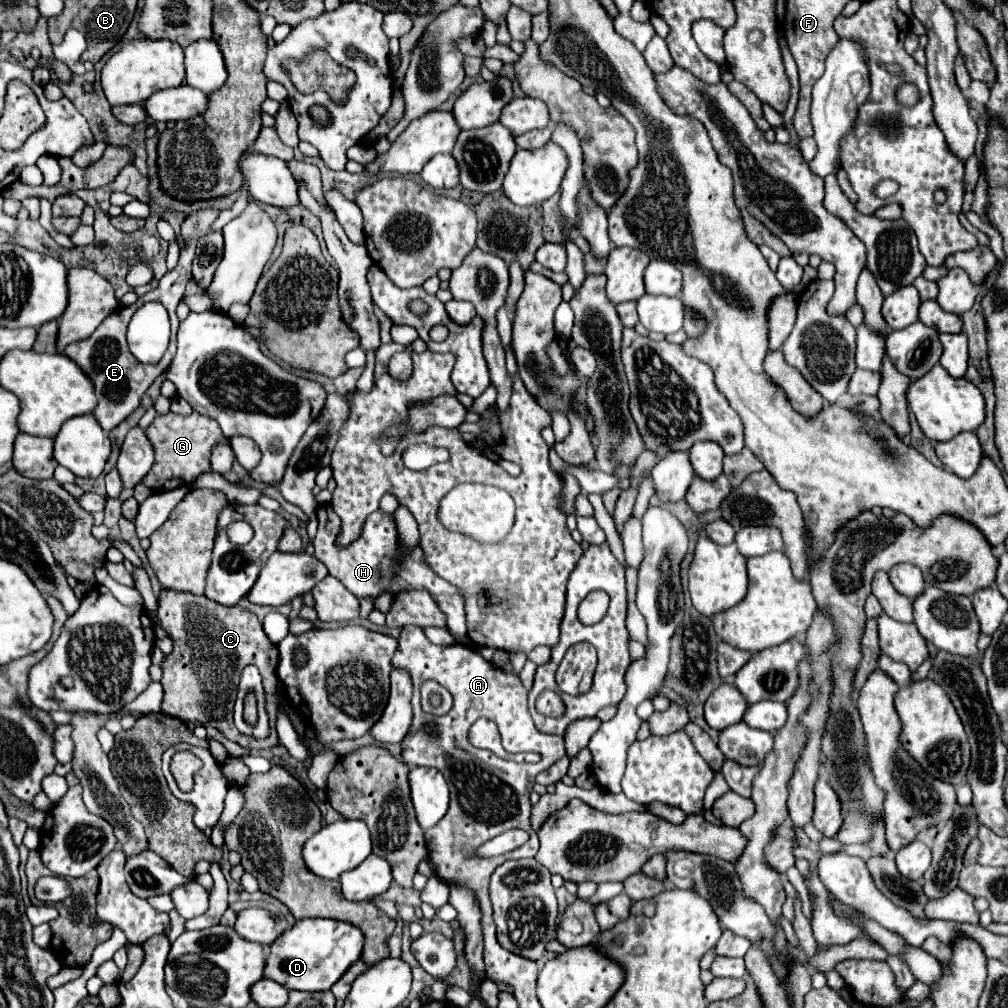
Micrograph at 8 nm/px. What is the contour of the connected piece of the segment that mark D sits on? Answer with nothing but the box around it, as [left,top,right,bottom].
[264,918,364,992]

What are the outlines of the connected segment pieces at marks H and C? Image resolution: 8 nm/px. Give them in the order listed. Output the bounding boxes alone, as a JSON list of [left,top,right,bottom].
[[314,504,467,644],[158,590,278,748]]

